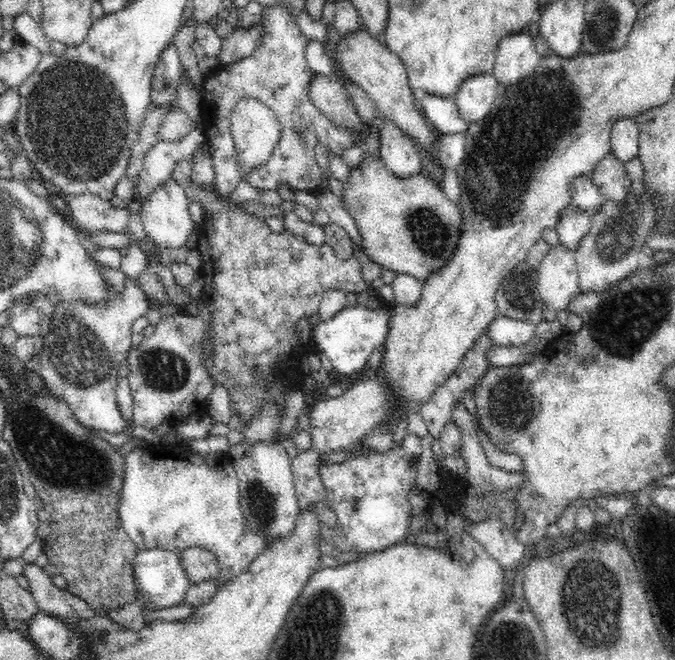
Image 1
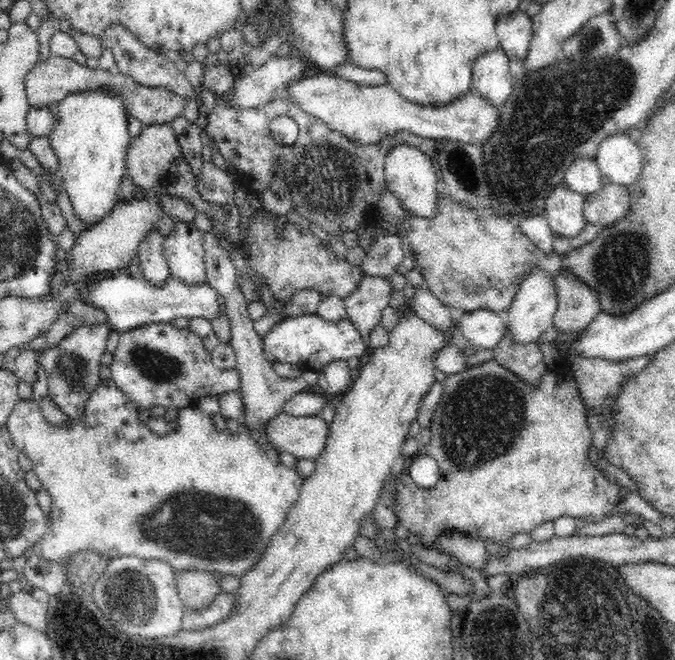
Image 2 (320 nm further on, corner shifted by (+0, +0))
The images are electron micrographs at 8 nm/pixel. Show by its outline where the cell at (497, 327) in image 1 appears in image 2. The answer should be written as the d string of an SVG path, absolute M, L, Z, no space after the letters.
M488 310L463 312L458 328L463 336L479 349L494 349L506 336L506 324L501 313Z

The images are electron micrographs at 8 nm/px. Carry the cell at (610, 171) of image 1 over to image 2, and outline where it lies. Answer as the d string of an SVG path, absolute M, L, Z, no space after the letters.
M605 178L601 190L586 197L583 215L587 222L597 227L618 223L631 206L628 187L612 184Z

